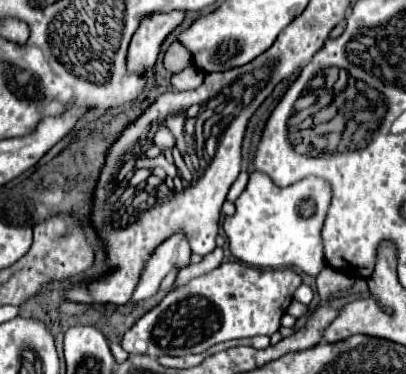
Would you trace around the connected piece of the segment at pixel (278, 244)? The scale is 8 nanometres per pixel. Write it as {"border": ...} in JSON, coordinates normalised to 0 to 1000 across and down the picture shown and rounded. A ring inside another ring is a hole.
{"border":[[[621,460],[601,513],[576,540],[576,578],[557,578],[547,594],[571,684],[631,717],[685,722],[719,711],[739,717],[759,738],[783,738],[803,711],[788,615],[813,551],[813,529],[813,497],[793,476],[759,471],[719,497],[690,503],[655,465]]]}

